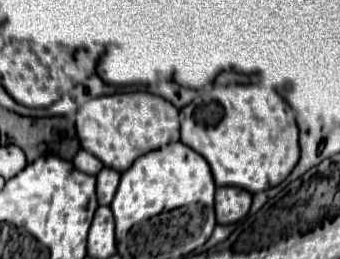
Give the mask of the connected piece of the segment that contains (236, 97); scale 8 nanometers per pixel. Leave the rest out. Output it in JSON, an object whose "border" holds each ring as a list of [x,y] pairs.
{"border":[[[228,84],[206,86],[198,96],[180,110],[180,142],[204,156],[212,168],[216,186],[238,186],[250,194],[278,186],[298,164],[298,126],[290,106],[276,94],[274,88],[262,84]]]}

